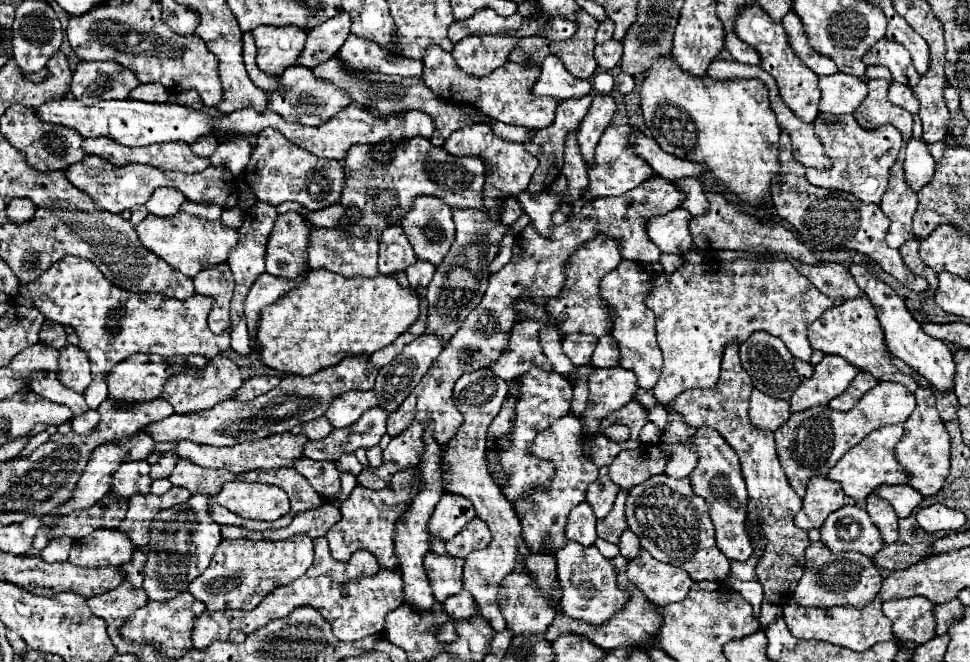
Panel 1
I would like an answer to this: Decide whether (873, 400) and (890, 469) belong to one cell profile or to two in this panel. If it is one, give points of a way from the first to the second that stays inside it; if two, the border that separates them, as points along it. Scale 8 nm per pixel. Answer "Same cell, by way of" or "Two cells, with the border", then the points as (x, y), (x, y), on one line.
Two cells, with the border (828, 476), (830, 469), (852, 447), (858, 445), (872, 431), (884, 427), (884, 425), (903, 424)

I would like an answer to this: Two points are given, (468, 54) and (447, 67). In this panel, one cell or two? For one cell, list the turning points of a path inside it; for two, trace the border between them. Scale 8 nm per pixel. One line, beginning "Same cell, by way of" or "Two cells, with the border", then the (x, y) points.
Two cells, with the border (452, 52), (454, 59), (458, 62), (458, 67), (464, 73), (479, 78), (491, 75), (492, 71), (501, 67), (508, 60)

